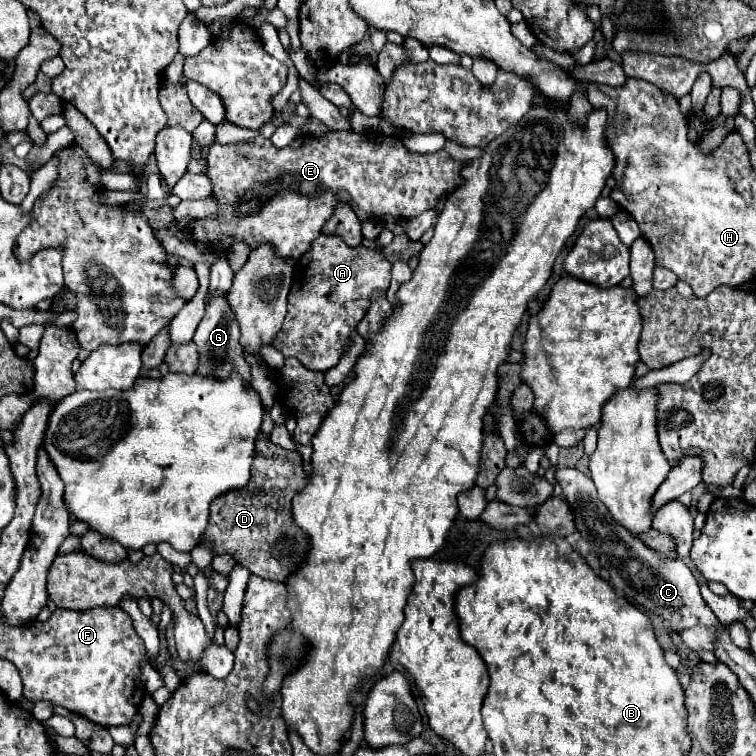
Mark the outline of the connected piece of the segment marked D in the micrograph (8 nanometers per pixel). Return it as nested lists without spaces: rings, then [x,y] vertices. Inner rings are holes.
[[[263,431],[257,435],[257,445],[247,487],[227,491],[225,495],[213,499],[205,537],[213,539],[215,553],[231,553],[235,561],[247,567],[253,575],[271,581],[285,581],[289,573],[301,567],[305,555],[309,553],[309,535],[293,523],[291,513],[293,495],[301,491],[307,475],[303,471],[301,455],[271,443]]]

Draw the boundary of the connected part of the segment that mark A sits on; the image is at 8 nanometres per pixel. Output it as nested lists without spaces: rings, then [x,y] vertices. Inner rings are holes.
[[[319,235],[311,243],[311,249],[295,263],[287,315],[273,347],[285,357],[299,359],[313,371],[335,367],[349,349],[351,335],[365,317],[373,291],[387,291],[389,281],[391,263],[383,257],[381,249],[349,247],[337,235]]]

